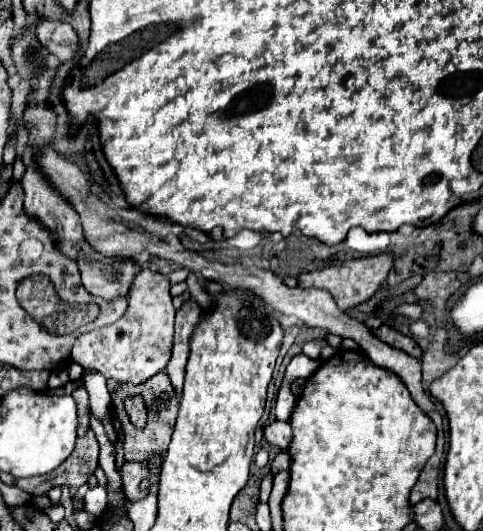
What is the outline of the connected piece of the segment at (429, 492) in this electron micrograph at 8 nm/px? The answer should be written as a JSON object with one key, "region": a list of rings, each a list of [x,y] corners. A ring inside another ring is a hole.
{"region":[[[424,411],[436,425],[438,429],[438,441],[436,441],[436,451],[430,457],[430,461],[426,463],[426,467],[420,473],[418,483],[414,485],[412,493],[410,493],[410,503],[416,505],[422,499],[436,499],[438,495],[438,473],[440,473],[440,463],[444,457],[444,433],[442,433],[442,417],[438,411]]]}

